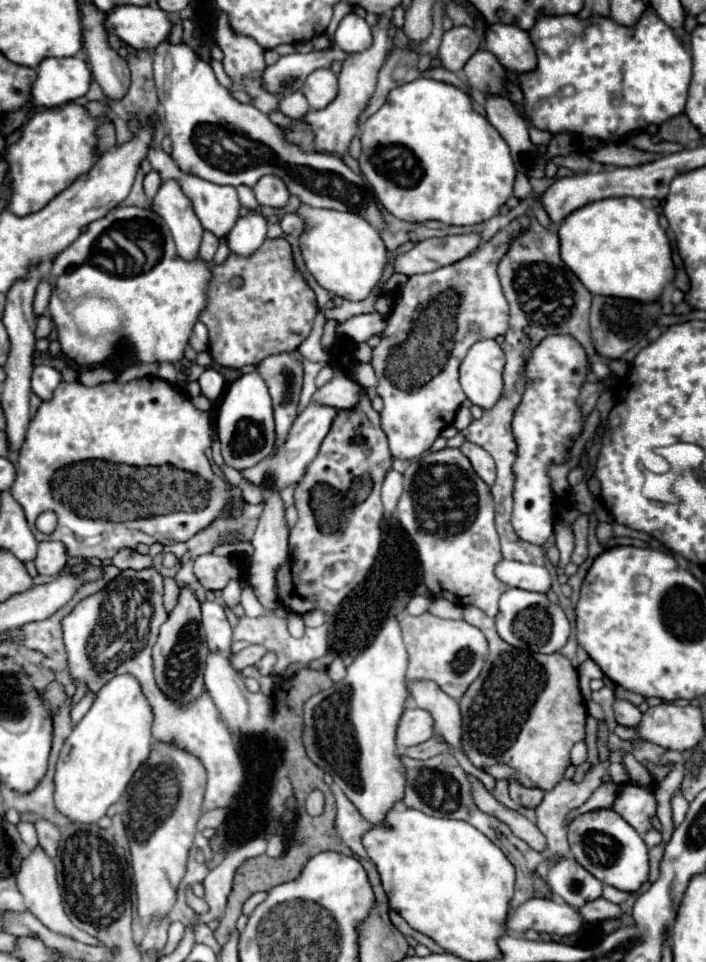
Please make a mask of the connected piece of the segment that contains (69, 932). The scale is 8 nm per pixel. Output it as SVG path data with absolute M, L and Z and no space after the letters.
M37 846L21 864L21 870L17 874L17 886L25 898L25 906L27 910L39 918L39 922L43 922L51 932L55 934L61 934L61 936L67 936L67 938L73 938L77 942L85 942L85 944L95 944L95 940L85 934L83 930L79 930L65 914L63 910L63 904L61 904L61 890L59 890L59 884L57 884L57 878L55 878L55 864L53 860L41 850L41 846Z

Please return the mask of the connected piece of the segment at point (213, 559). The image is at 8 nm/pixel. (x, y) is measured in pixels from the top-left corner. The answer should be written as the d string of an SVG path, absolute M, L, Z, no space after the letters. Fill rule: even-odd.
M203 554L195 560L195 576L209 590L223 590L229 580L239 580L243 576L243 568L239 558Z

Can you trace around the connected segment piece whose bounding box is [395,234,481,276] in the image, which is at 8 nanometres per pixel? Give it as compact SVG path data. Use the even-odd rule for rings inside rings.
M479 234L427 238L423 242L417 242L413 250L399 254L395 260L395 270L407 276L433 272L469 256L479 246L479 242Z

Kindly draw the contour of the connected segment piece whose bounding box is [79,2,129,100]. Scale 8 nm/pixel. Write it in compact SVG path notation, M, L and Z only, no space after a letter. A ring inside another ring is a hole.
M79 2L79 12L83 26L83 54L91 66L93 78L109 100L121 100L129 90L129 64L107 42L107 28L105 28L107 14L101 12L93 2Z

